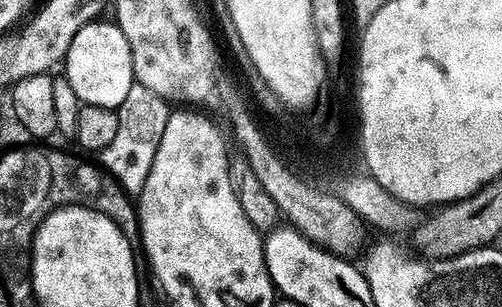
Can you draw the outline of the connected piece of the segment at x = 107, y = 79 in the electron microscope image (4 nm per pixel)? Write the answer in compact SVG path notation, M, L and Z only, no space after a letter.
M104 20L91 21L74 35L62 62L62 73L70 87L74 87L74 95L78 95L80 102L117 110L134 84L130 44L116 23Z

